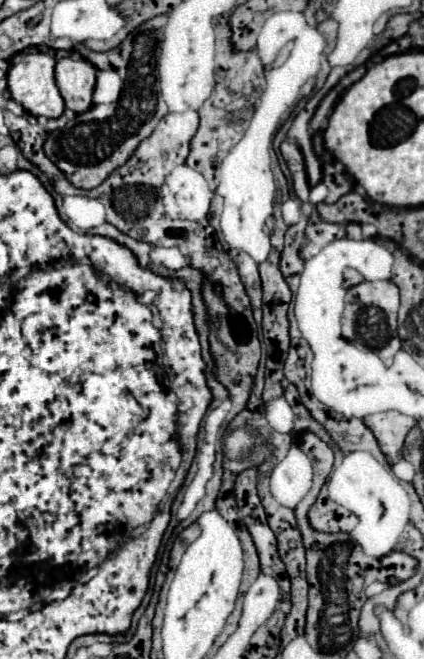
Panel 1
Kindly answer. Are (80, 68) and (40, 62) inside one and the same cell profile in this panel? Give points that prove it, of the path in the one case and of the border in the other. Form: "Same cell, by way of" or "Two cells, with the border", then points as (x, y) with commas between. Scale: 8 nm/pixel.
Two cells, with the border (57, 61), (55, 67), (55, 81), (57, 82), (57, 87), (61, 92), (61, 97), (63, 97), (66, 107)

